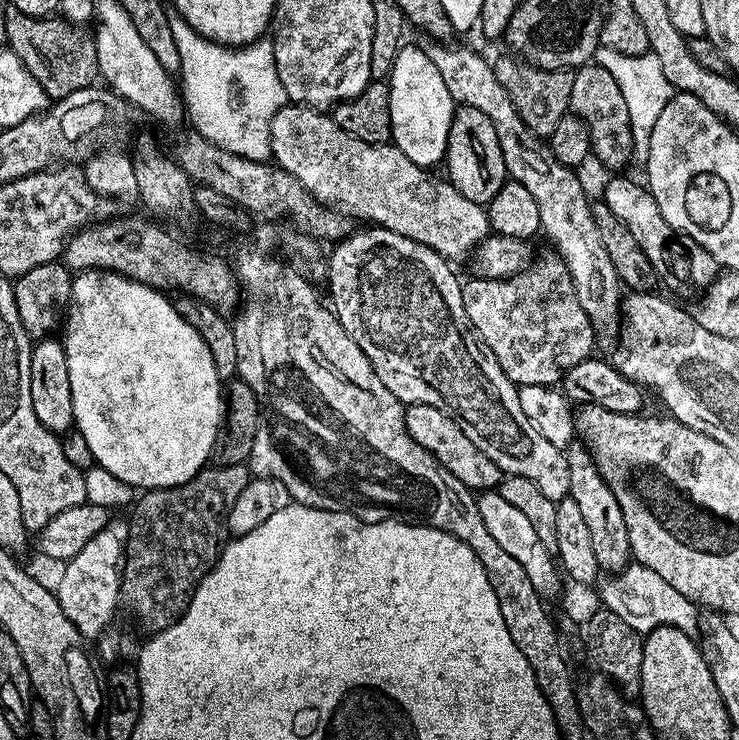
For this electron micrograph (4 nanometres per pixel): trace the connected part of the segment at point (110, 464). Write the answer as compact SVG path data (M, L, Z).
M89 270L81 272L73 279L72 297L68 299L66 323L63 325L62 343L66 350L66 370L70 370L70 398L74 402L74 428L86 438L86 446L90 446L93 461L99 467L110 470L114 478L122 478L133 490L151 490L169 488L182 482L190 482L209 463L212 447L216 445L216 436L220 433L220 422L224 418L224 397L222 381L218 370L214 370L214 358L210 358L210 350L206 342L202 342L202 334L178 314L175 303L167 300L165 293L159 288L151 288L142 282L132 280L120 272Z

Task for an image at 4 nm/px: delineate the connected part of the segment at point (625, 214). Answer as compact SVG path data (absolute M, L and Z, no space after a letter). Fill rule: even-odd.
M624 174L613 176L616 177L604 188L603 203L608 204L610 210L614 210L614 214L618 214L618 218L622 218L622 222L626 222L626 226L630 226L630 231L634 233L634 238L638 242L638 246L642 246L646 258L652 263L655 275L657 277L665 276L666 279L673 280L674 283L681 284L684 288L707 290L721 271L722 267L719 261L715 260L694 238L688 237L686 233L679 232L674 226L670 226L669 222L666 222L665 218L659 212L658 203L656 203L643 183L635 184L634 181L627 180Z

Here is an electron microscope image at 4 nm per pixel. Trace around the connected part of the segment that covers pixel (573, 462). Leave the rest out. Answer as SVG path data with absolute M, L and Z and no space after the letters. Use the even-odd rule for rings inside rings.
M573 442L566 449L570 466L570 490L568 496L578 502L580 511L590 530L590 539L594 546L594 555L598 557L601 569L605 573L615 574L624 571L632 560L630 534L626 530L626 518L622 514L622 506L618 506L618 498L610 490L610 486L602 478L598 466L583 443Z

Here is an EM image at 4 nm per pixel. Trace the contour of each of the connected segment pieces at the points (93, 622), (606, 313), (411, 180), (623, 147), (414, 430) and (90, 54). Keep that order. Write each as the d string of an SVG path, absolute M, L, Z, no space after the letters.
M109 519L108 524L102 526L86 546L82 546L82 550L74 554L74 558L67 560L60 581L54 584L63 613L86 638L99 638L109 631L111 624L108 623L115 618L116 607L121 607L120 583L124 577L128 525L127 519Z
M453 42L428 43L432 44L423 45L424 53L428 55L430 62L434 62L434 66L438 66L438 74L442 74L442 82L446 82L446 90L450 90L452 99L457 105L474 106L474 110L482 110L482 114L486 114L486 118L494 122L494 131L498 134L498 146L502 146L502 158L506 162L509 177L517 180L522 186L526 186L526 190L530 190L530 195L534 197L534 202L538 202L538 218L543 235L546 234L552 239L553 246L557 248L553 249L559 254L569 274L572 275L578 302L586 310L593 325L600 328L610 327L614 316L619 315L622 306L622 295L620 296L622 281L616 269L616 263L606 252L606 246L602 246L600 227L594 222L592 213L593 201L588 200L587 194L584 193L583 182L576 177L577 173L573 169L567 168L562 162L558 162L558 158L554 158L552 147L542 137L534 134L534 130L530 130L530 126L522 122L510 94L506 94L502 82L498 82L496 69L491 63L487 64L472 48L459 48L458 45L452 44Z
M285 103L274 114L270 134L275 163L298 178L315 200L335 206L349 217L372 220L368 222L417 240L445 258L469 255L490 235L487 211L462 198L447 179L435 180L391 143L367 144L346 134L319 108Z
M595 62L581 64L572 72L568 106L571 115L578 116L588 123L594 160L608 168L616 168L612 170L624 170L628 159L633 159L634 145L630 110L626 110L626 98L622 98L622 90L618 82L614 82L614 74L610 74L610 70Z
M410 404L404 409L404 421L406 430L410 430L410 438L418 442L425 450L439 462L443 468L450 470L458 482L475 490L477 493L499 489L502 479L500 468L462 430L462 426L452 416L447 416L442 410L425 404Z
M11 6L6 10L7 47L21 59L34 78L46 82L47 93L53 101L97 83L100 67L96 41L91 31L84 31L88 30L81 30L63 18L27 16Z

